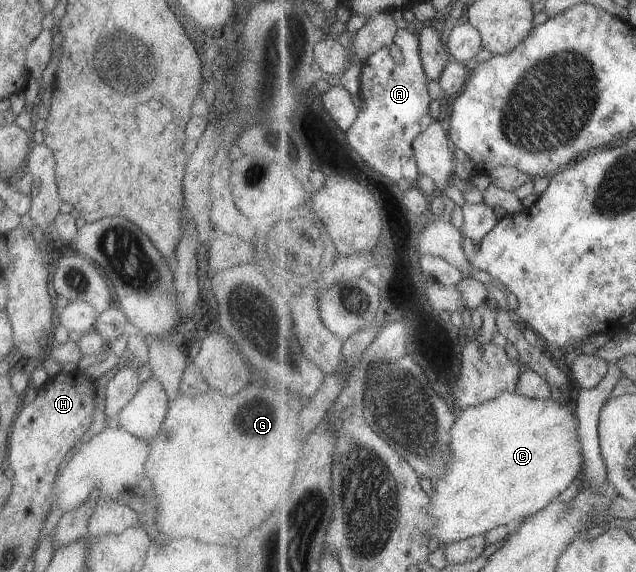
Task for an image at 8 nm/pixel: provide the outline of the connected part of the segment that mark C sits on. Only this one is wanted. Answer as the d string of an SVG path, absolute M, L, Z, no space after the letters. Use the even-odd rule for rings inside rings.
M575 387L575 393L573 393L571 397L564 399L562 403L558 403L555 399L552 399L551 396L548 400L544 400L544 398L530 398L530 396L524 396L524 394L518 391L503 392L494 400L463 409L453 428L451 446L452 468L450 468L450 464L448 464L446 480L440 478L440 480L436 482L434 494L432 494L432 500L430 500L430 516L434 516L434 520L436 520L436 526L430 530L430 538L433 536L436 537L441 546L452 544L452 542L460 542L460 540L486 534L488 530L492 530L492 528L496 528L496 526L500 526L500 524L511 527L516 522L522 522L530 516L536 516L536 514L544 510L546 506L558 501L558 497L574 482L574 478L580 474L581 470L584 470L585 466L584 452L582 450L582 436L581 433L578 432L581 427L580 420L578 420L577 413L570 407L570 399L575 398L577 391Z

